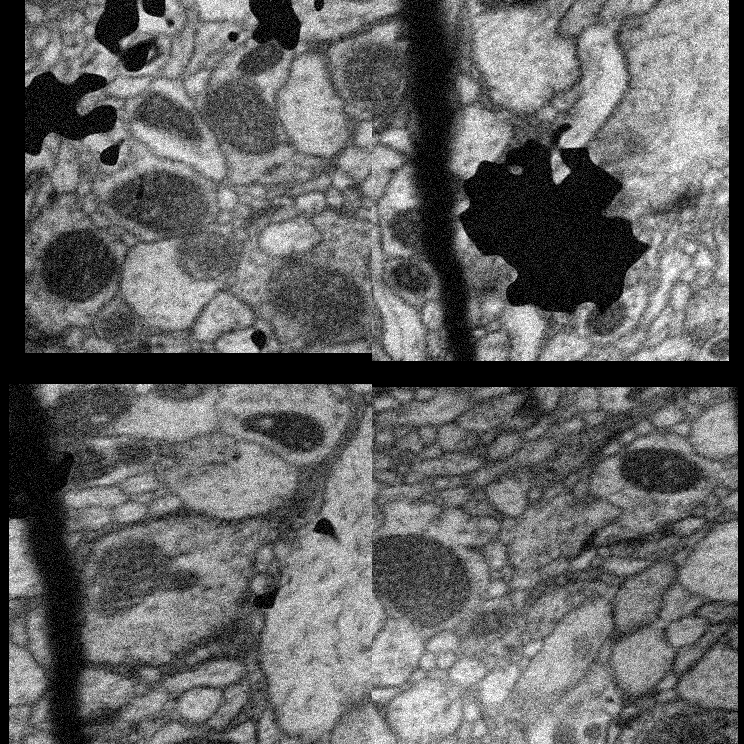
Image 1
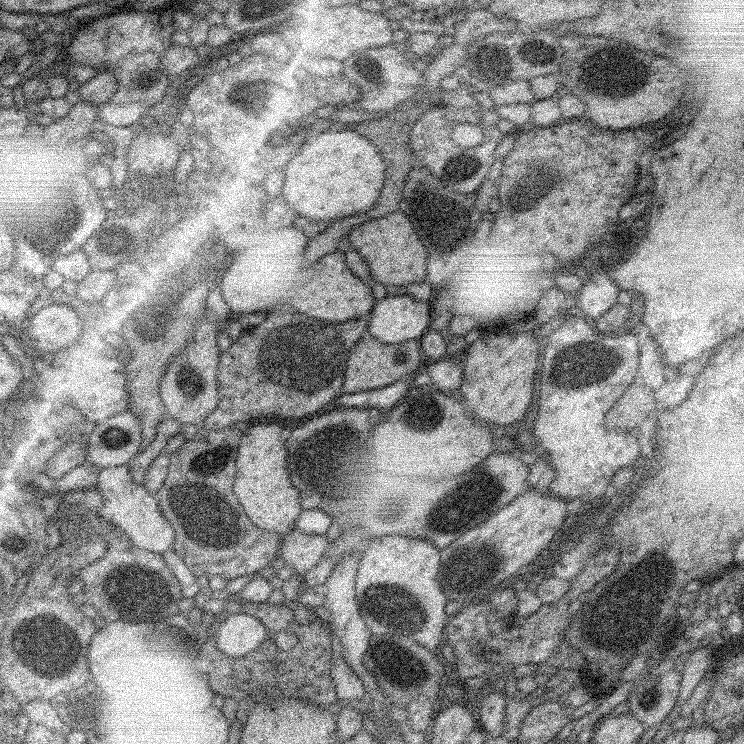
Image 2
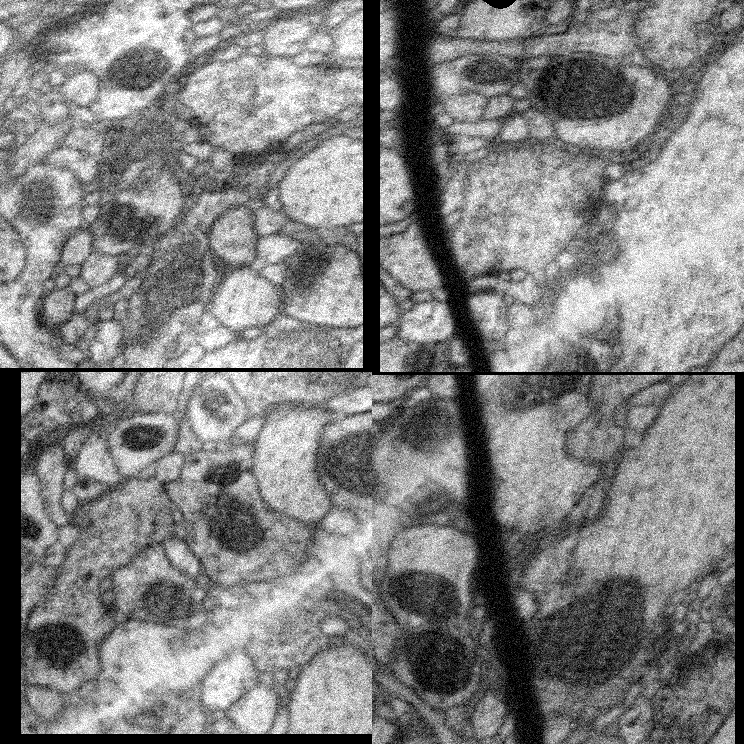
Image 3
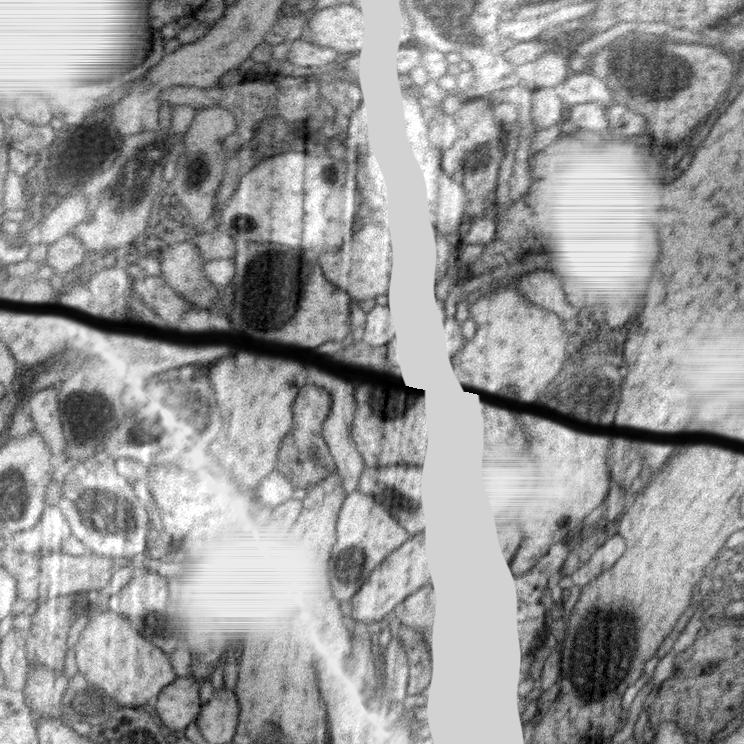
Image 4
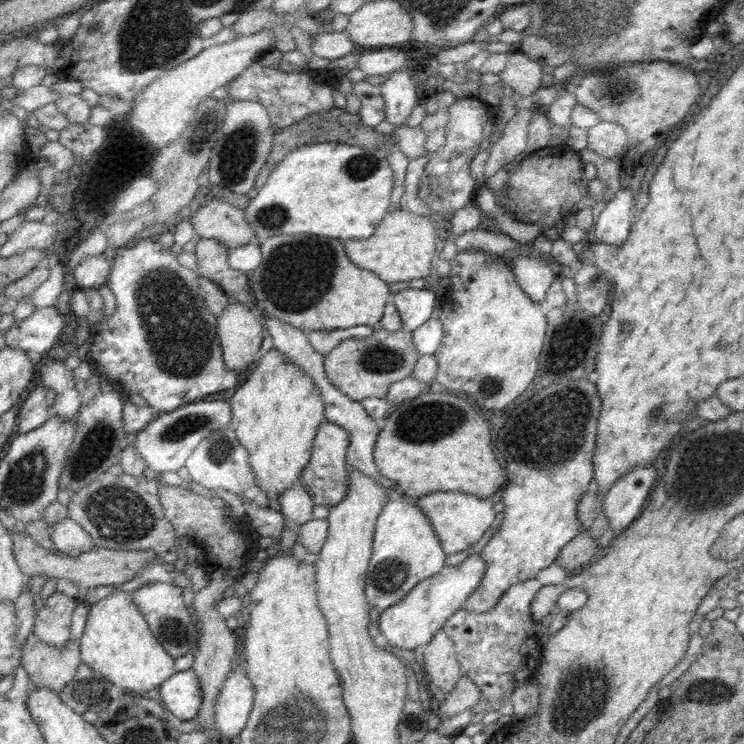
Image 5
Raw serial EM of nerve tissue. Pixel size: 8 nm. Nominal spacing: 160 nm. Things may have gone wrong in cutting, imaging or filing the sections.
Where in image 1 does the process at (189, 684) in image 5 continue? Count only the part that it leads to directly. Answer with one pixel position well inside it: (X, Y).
(225, 314)

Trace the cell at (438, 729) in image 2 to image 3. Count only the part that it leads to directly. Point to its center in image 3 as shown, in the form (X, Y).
(488, 716)

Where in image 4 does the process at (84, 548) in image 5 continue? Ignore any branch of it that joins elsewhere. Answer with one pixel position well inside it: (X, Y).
(51, 529)

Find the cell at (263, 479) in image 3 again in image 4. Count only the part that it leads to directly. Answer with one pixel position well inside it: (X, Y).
(258, 386)

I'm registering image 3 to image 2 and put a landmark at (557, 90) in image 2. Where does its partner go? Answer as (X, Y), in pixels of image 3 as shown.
(519, 110)

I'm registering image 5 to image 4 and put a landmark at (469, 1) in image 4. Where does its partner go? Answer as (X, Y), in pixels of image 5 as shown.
(458, 6)

